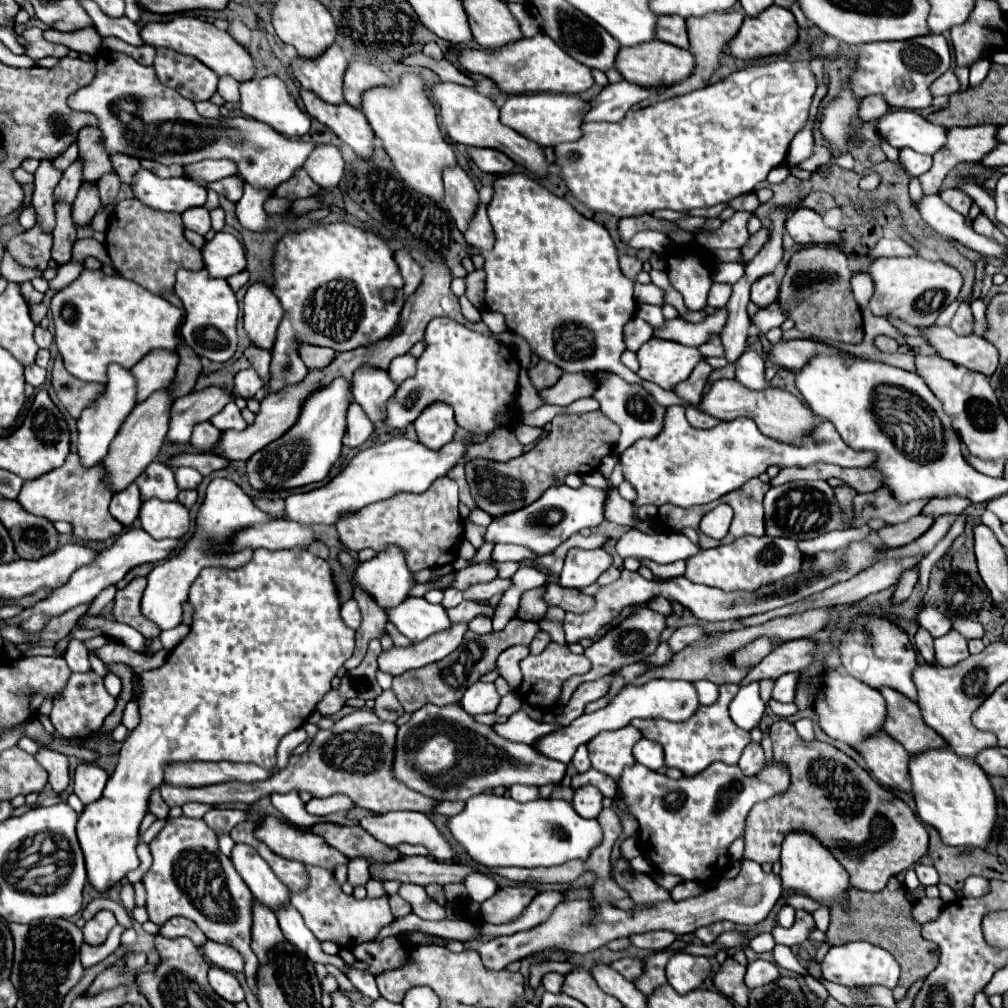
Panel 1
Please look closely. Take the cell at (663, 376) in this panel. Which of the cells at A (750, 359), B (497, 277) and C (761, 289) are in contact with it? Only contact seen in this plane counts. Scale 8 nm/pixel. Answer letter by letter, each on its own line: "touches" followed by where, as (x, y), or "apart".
A: apart
B: touches (652, 382)
C: apart

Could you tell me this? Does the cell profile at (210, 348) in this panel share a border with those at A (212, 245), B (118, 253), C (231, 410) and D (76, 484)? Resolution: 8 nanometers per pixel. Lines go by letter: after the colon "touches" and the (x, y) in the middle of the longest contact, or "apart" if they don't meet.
A: touches (213, 276)
B: touches (185, 269)
C: apart
D: apart

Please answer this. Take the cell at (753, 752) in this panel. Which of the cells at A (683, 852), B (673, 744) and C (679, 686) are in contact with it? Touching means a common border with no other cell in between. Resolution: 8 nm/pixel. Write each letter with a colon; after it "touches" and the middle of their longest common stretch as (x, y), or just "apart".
A: touches (751, 774)
B: touches (742, 751)
C: apart

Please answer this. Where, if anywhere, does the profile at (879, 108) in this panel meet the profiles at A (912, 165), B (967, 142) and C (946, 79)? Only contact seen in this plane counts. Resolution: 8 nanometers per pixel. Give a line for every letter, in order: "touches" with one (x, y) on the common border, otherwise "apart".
A: apart
B: apart
C: apart

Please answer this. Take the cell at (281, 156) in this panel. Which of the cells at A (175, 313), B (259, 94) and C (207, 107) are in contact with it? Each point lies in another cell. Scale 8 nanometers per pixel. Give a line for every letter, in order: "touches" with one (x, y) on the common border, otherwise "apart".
A: apart
B: touches (272, 126)
C: touches (203, 115)

